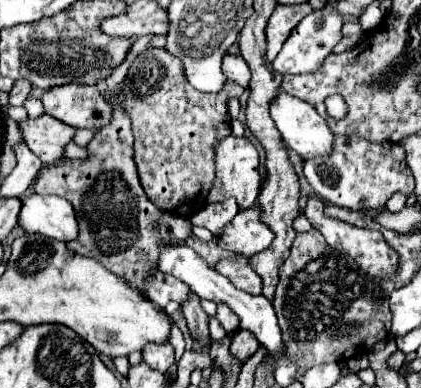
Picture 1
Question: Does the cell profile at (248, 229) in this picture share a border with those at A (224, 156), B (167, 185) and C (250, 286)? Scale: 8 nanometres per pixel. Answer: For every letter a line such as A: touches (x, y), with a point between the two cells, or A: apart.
A: touches (248, 207)
B: apart
C: touches (242, 255)

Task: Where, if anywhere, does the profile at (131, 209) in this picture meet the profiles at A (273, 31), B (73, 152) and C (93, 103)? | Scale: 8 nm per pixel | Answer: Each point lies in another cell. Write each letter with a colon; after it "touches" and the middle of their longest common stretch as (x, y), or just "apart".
A: apart
B: touches (80, 160)
C: touches (111, 114)

